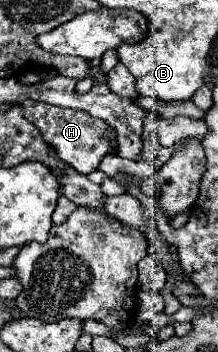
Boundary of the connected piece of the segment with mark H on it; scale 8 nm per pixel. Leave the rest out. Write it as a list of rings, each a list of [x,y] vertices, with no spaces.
[[[31,99],[23,101],[21,107],[23,107],[23,115],[27,117],[27,121],[33,123],[41,131],[43,141],[55,147],[59,159],[63,159],[69,167],[77,169],[83,175],[89,175],[91,171],[95,171],[101,159],[111,149],[111,137],[115,137],[115,129],[107,125],[105,121],[91,117],[85,111],[63,109],[63,107],[55,107],[47,103],[35,103]]]

